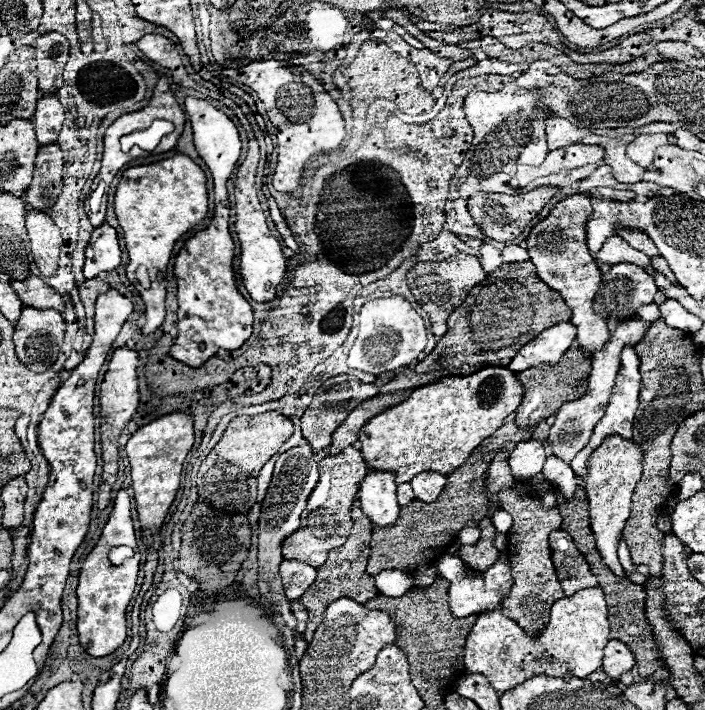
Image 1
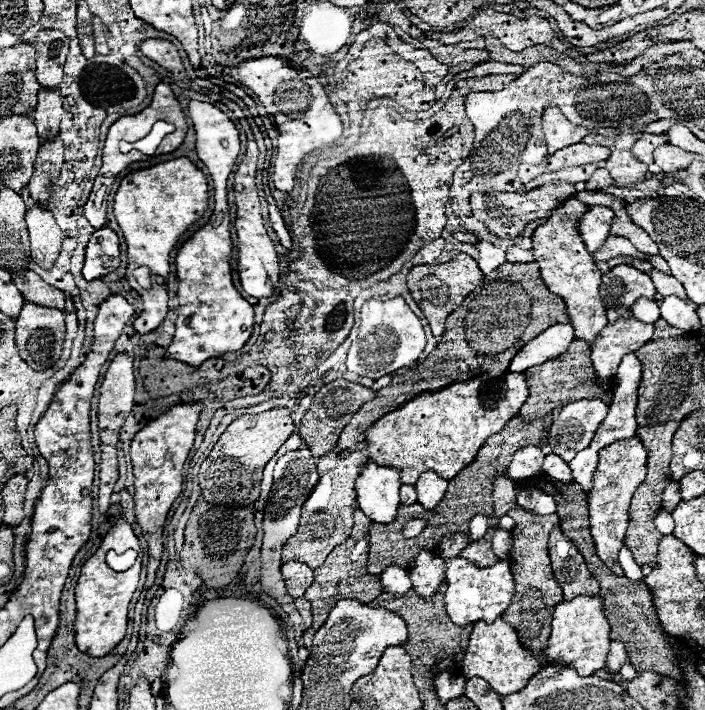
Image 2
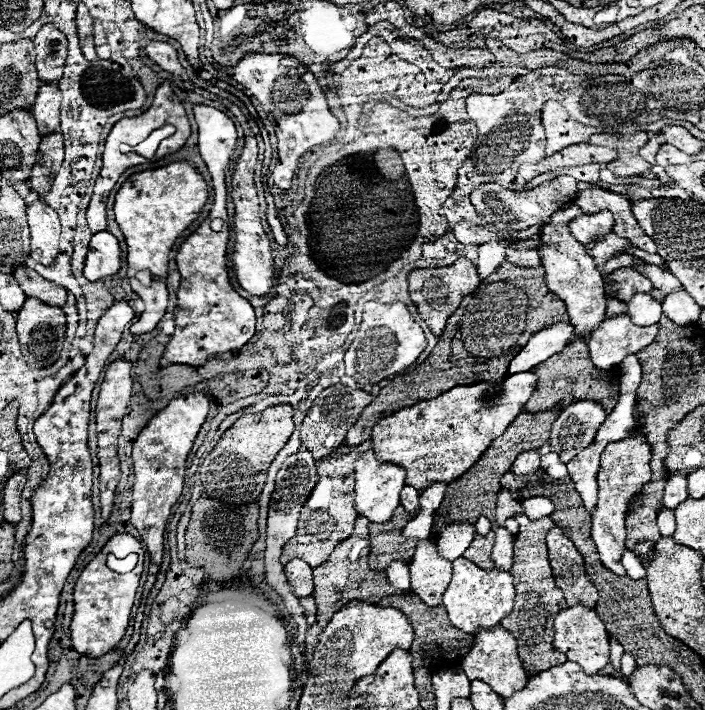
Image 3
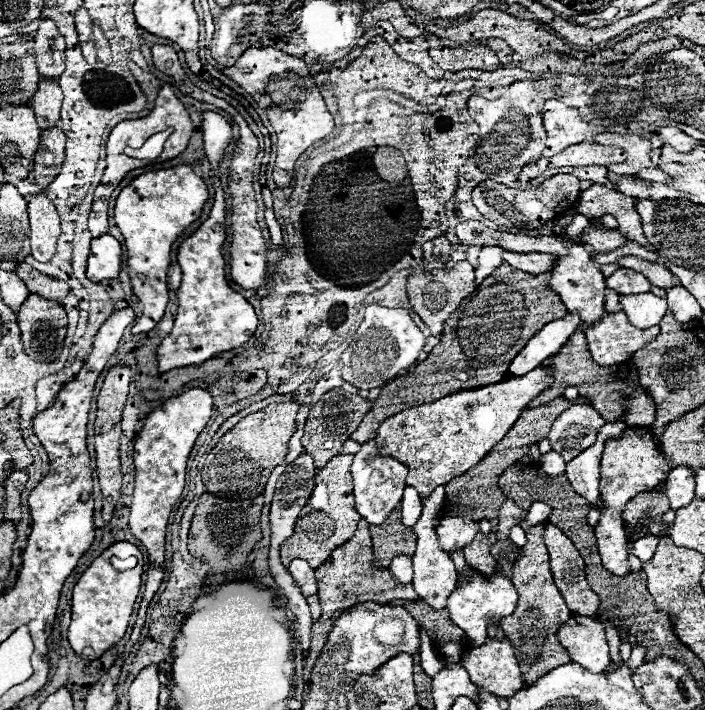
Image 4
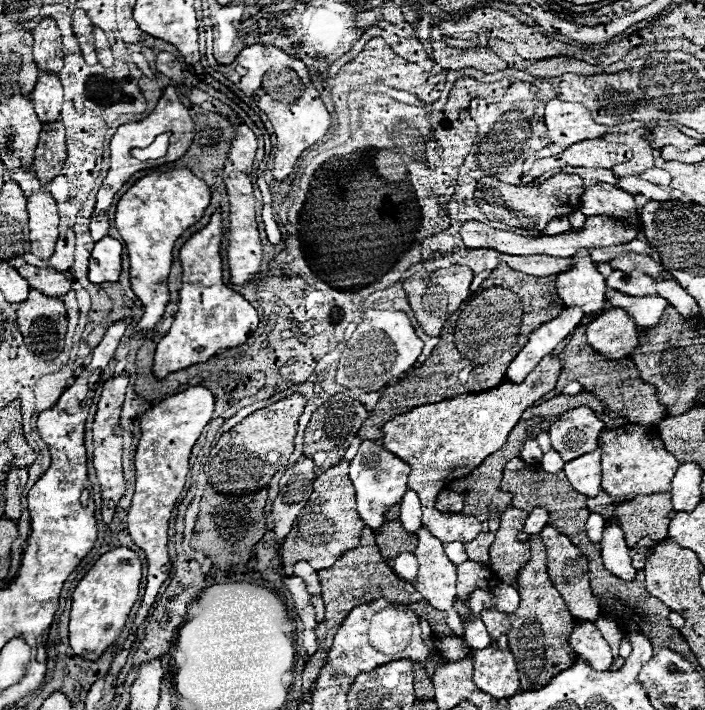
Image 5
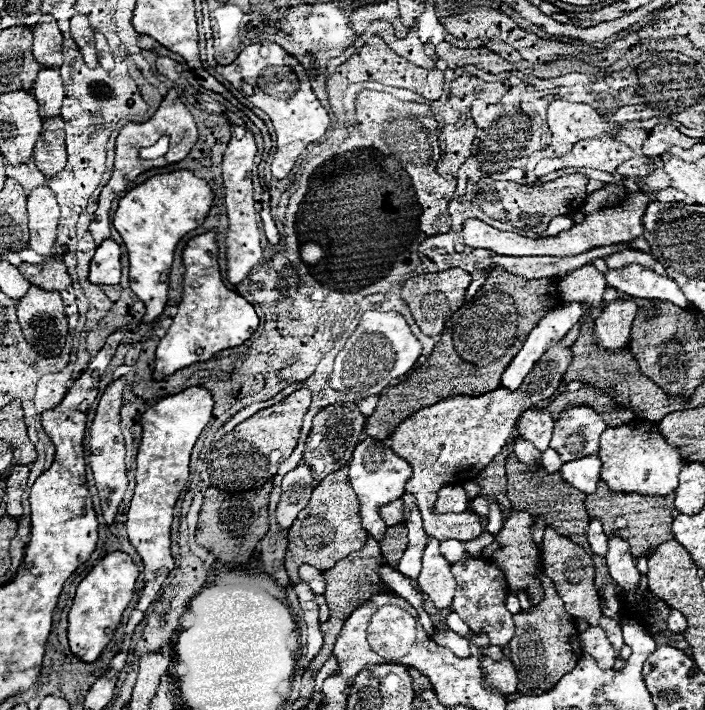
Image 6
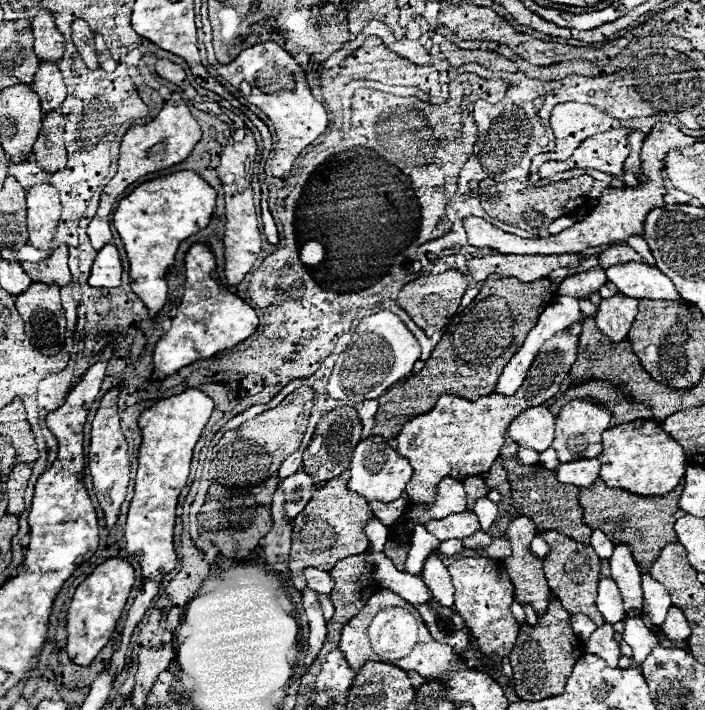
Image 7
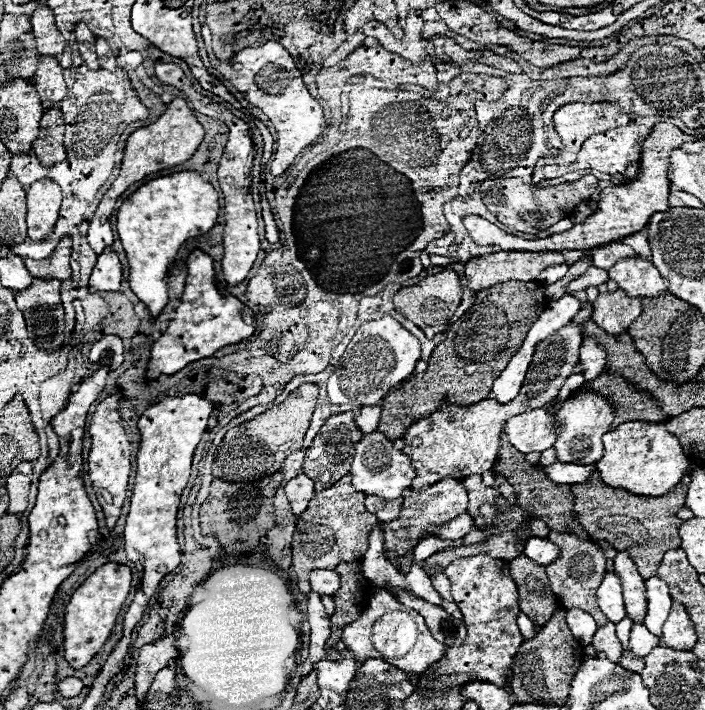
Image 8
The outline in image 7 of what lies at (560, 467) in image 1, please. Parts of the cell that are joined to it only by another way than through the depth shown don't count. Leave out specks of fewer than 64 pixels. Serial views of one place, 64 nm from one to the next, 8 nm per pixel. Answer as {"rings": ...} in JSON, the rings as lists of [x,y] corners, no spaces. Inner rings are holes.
{"rings":[[[552,447],[546,449],[544,452],[540,452],[540,462],[548,470],[558,468],[558,464],[560,464],[560,460],[556,458],[556,451]]]}

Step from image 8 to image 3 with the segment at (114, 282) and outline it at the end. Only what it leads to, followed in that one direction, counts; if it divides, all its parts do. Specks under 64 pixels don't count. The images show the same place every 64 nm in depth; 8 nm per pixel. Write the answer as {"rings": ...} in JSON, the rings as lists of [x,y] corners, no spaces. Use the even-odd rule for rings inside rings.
{"rings":[[[102,230],[92,236],[88,244],[88,256],[84,262],[84,276],[90,282],[112,276],[120,270],[120,244],[116,236],[108,230]]]}

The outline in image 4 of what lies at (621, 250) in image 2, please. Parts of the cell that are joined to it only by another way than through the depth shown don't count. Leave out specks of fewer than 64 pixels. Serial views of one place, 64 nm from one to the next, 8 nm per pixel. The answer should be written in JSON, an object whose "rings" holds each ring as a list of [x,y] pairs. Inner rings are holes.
{"rings":[[[590,226],[590,230],[586,230],[580,238],[580,244],[584,244],[586,248],[594,248],[592,252],[596,254],[604,254],[610,250],[616,250],[620,246],[624,246],[628,242],[628,238],[624,238],[618,230],[608,230],[602,226]]]}

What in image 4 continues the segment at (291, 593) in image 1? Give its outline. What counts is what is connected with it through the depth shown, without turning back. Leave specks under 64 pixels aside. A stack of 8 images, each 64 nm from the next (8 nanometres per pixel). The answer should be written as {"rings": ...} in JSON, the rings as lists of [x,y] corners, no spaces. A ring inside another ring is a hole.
{"rings":[[[300,558],[292,560],[292,562],[288,564],[288,572],[290,572],[290,576],[296,580],[296,584],[298,584],[300,592],[302,592],[304,596],[314,596],[314,594],[318,592],[316,578],[314,578],[314,568],[310,568],[306,560],[300,560]]]}

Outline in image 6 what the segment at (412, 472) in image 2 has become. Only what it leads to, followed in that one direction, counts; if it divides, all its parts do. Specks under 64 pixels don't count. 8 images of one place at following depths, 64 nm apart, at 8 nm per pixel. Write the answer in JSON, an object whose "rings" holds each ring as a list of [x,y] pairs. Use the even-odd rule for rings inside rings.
{"rings":[[[562,342],[552,344],[546,354],[536,362],[534,370],[524,378],[522,386],[518,390],[506,390],[506,388],[498,388],[480,396],[452,396],[446,400],[436,402],[434,406],[426,406],[418,412],[414,412],[412,416],[404,418],[394,432],[390,432],[388,440],[390,440],[390,448],[404,460],[408,460],[414,468],[414,474],[410,476],[410,480],[406,482],[406,492],[416,496],[416,502],[420,506],[422,512],[422,520],[424,520],[424,530],[428,536],[436,538],[436,540],[460,540],[460,542],[468,542],[474,540],[482,534],[482,524],[478,520],[478,515],[470,514],[465,511],[462,513],[449,513],[448,515],[436,514],[434,512],[434,502],[436,502],[436,492],[448,484],[448,482],[468,482],[472,476],[476,476],[482,468],[486,468],[486,464],[502,450],[502,446],[506,444],[506,440],[512,436],[512,430],[516,426],[516,420],[530,410],[536,402],[552,396],[556,392],[556,388],[562,382],[562,374],[566,372],[568,364],[570,364],[572,352],[570,346],[562,346]]]}

